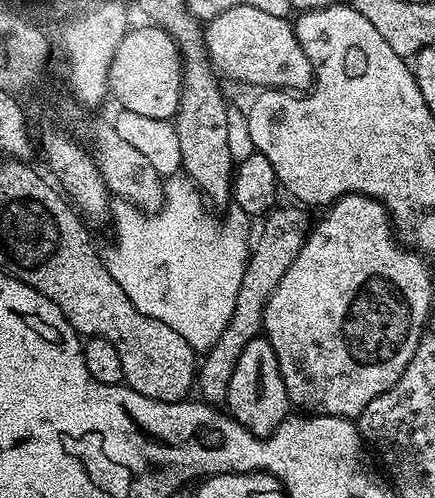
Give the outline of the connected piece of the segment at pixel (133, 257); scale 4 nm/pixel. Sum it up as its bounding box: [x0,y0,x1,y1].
[105,176,249,352]

